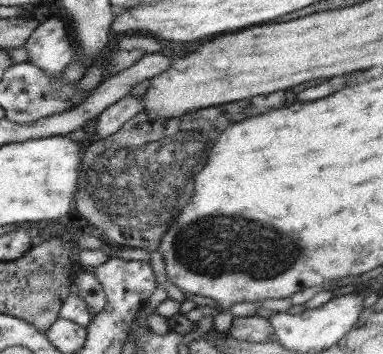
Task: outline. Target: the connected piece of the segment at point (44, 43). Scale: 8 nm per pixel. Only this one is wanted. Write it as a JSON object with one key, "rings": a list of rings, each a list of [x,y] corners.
{"rings":[[[50,16],[39,24],[39,27],[31,34],[31,37],[23,47],[29,52],[29,63],[39,66],[48,74],[61,75],[65,67],[73,60],[73,57],[80,53],[71,36],[69,31],[67,31],[67,24],[61,18]]]}

